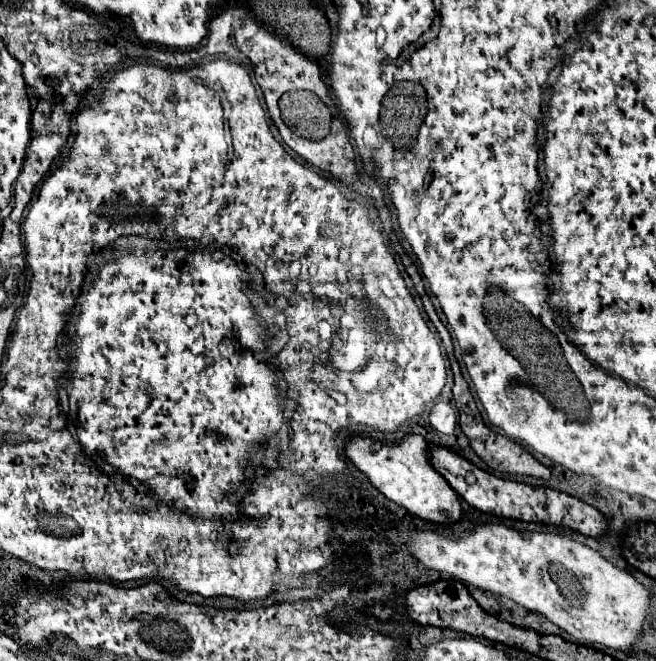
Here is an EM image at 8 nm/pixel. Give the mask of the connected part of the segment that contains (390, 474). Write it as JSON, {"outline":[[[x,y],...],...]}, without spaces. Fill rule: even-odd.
{"outline":[[[407,436],[399,444],[381,444],[369,438],[353,438],[345,446],[345,454],[381,494],[407,508],[409,514],[437,526],[451,526],[463,518],[459,496],[431,466],[431,450],[423,436]]]}

